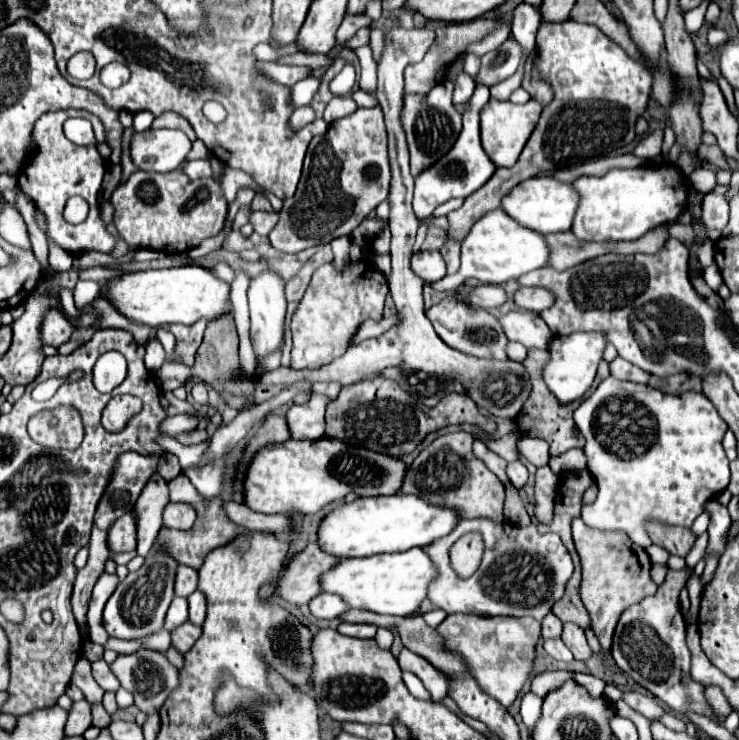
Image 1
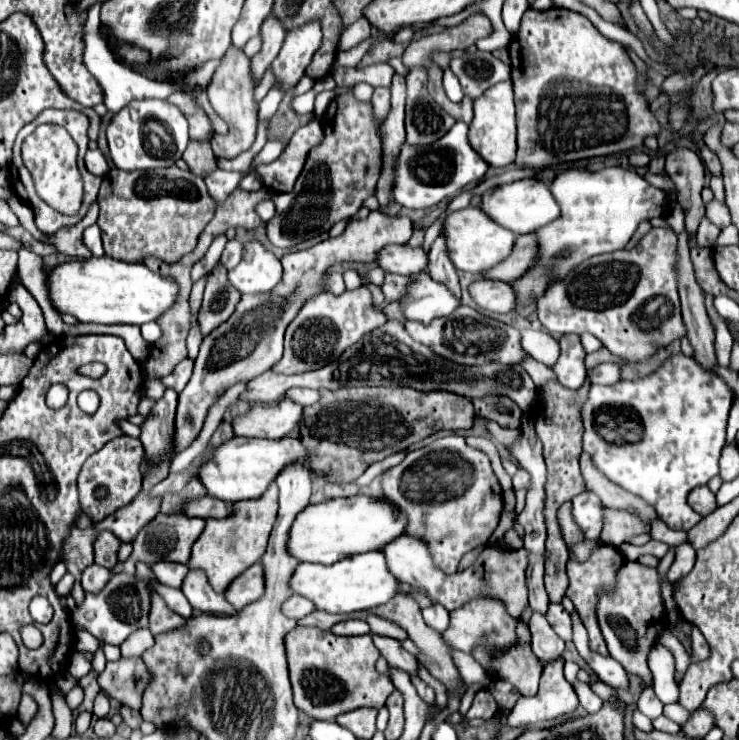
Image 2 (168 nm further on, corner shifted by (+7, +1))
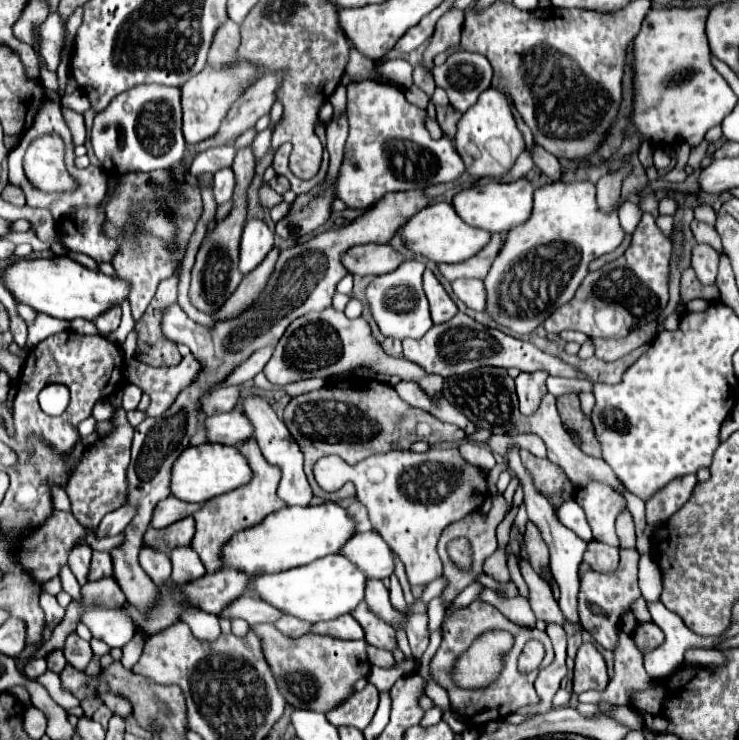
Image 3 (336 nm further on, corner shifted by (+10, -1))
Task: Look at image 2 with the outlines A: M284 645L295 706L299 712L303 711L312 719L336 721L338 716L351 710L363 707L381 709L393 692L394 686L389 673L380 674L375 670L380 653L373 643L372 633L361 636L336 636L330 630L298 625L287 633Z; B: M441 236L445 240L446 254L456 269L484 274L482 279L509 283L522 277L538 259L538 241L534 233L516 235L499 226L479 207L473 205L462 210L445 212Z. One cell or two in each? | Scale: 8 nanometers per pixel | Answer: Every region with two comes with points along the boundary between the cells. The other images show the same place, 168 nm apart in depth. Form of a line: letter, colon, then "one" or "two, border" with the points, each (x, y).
A: one
B: two, border (516, 235), (510, 252), (483, 273)

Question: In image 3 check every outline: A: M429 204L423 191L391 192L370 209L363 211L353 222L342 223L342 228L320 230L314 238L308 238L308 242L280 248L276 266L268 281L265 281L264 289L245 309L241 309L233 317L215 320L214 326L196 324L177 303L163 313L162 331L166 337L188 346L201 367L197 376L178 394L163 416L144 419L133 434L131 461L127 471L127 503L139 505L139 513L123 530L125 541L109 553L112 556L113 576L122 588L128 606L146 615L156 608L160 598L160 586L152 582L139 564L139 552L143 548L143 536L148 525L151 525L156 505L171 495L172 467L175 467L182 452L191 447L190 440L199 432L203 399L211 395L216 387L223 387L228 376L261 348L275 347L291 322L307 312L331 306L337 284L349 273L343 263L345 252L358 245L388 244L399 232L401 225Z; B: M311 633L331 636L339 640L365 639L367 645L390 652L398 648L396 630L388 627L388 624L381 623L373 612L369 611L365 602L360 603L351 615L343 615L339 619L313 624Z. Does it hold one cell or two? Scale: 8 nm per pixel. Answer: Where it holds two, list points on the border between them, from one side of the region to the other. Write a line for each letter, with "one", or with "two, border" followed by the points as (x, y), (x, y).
A: one
B: two, border (351, 615), (362, 628), (364, 638)

